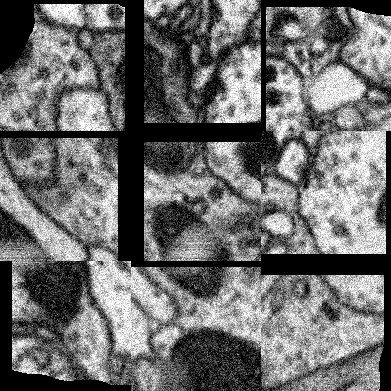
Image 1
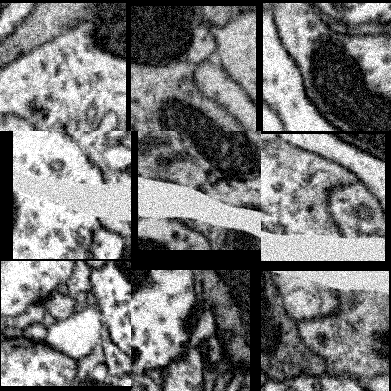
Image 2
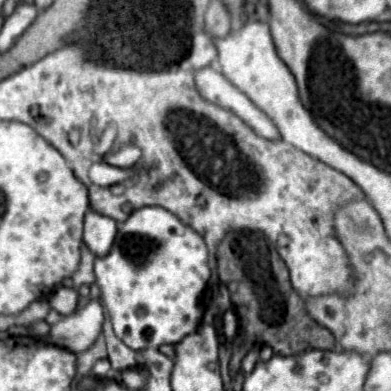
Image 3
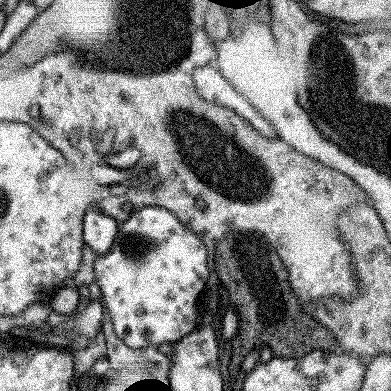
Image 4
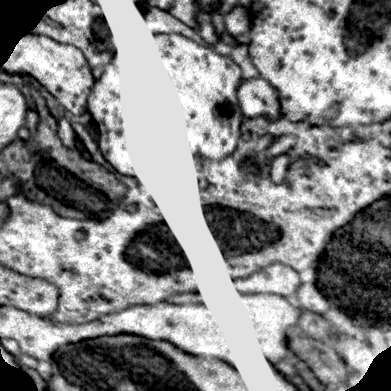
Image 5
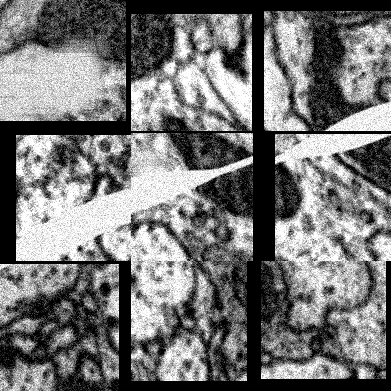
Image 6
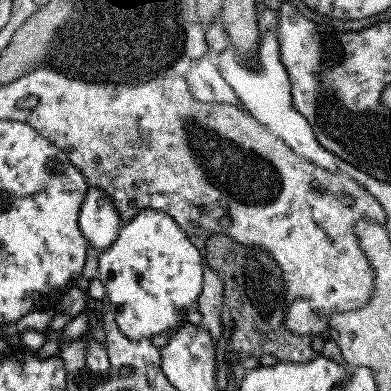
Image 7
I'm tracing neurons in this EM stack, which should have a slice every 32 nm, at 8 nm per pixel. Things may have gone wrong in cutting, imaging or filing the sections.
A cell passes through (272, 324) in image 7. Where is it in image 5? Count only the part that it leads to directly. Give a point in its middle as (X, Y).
(73, 186)

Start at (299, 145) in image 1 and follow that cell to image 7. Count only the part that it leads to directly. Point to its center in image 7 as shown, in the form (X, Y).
(99, 221)

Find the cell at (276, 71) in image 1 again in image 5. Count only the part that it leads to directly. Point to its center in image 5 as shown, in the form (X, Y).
(192, 96)

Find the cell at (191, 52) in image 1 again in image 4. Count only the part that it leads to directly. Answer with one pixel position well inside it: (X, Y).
(230, 324)

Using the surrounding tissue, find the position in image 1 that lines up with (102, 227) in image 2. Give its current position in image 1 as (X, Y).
(294, 186)

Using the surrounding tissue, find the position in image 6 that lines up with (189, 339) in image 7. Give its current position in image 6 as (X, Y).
(182, 345)

